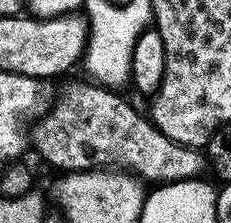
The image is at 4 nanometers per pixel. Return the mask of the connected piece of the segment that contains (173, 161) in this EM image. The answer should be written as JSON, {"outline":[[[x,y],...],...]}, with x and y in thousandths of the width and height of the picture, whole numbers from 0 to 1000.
{"outline":[[[338,363],[325,381],[303,381],[286,404],[247,422],[242,448],[221,466],[216,484],[195,507],[160,529],[156,556],[139,578],[139,668],[152,668],[190,717],[216,740],[238,740],[242,753],[268,758],[264,767],[368,767],[377,758],[459,758],[463,749],[506,749],[528,767],[558,767],[567,780],[593,785],[619,816],[645,821],[732,821],[740,812],[835,812],[870,798],[874,740],[883,758],[883,704],[870,682],[835,650],[784,650],[745,623],[727,623],[727,605],[710,605],[671,565],[645,520],[593,507],[537,439],[524,435],[524,413],[481,408],[420,372],[385,372],[368,381],[364,368]]]}

